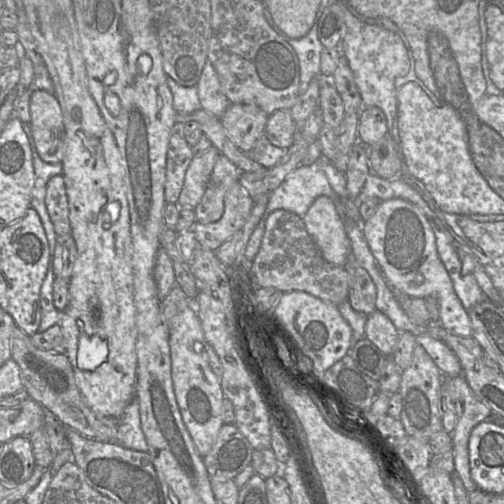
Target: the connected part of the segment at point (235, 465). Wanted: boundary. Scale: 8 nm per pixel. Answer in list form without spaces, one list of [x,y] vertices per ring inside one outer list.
[[[224,424],[203,462],[211,479],[233,480],[251,465],[253,452],[253,447],[235,424]]]

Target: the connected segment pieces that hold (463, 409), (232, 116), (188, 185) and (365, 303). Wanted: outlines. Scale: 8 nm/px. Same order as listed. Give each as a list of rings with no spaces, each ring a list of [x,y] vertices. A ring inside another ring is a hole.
[[[462,375],[444,376],[447,394],[456,407],[457,425],[451,433],[454,454],[454,471],[468,492],[478,489],[471,478],[468,442],[473,428],[488,419],[495,419],[492,410],[474,394]]]
[[[237,103],[230,104],[220,120],[234,145],[246,153],[264,134],[268,116],[255,105]]]
[[[211,146],[202,155],[193,157],[186,170],[184,184],[177,201],[179,207],[194,209],[198,205],[219,154],[219,151]]]
[[[349,247],[344,269],[349,275],[348,301],[356,312],[371,315],[375,310],[376,286],[369,273],[361,267]]]

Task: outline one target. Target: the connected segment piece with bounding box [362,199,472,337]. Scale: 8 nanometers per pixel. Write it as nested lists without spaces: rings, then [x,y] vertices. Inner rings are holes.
[[[403,199],[382,201],[372,217],[362,222],[362,232],[392,290],[413,298],[436,298],[442,327],[452,335],[472,336],[468,311],[453,289],[438,255],[433,229],[418,206]]]

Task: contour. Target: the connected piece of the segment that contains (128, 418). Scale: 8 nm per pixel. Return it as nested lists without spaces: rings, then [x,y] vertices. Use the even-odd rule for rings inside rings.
[[[133,399],[118,417],[117,443],[131,450],[148,452],[145,435],[141,429],[139,404]]]

